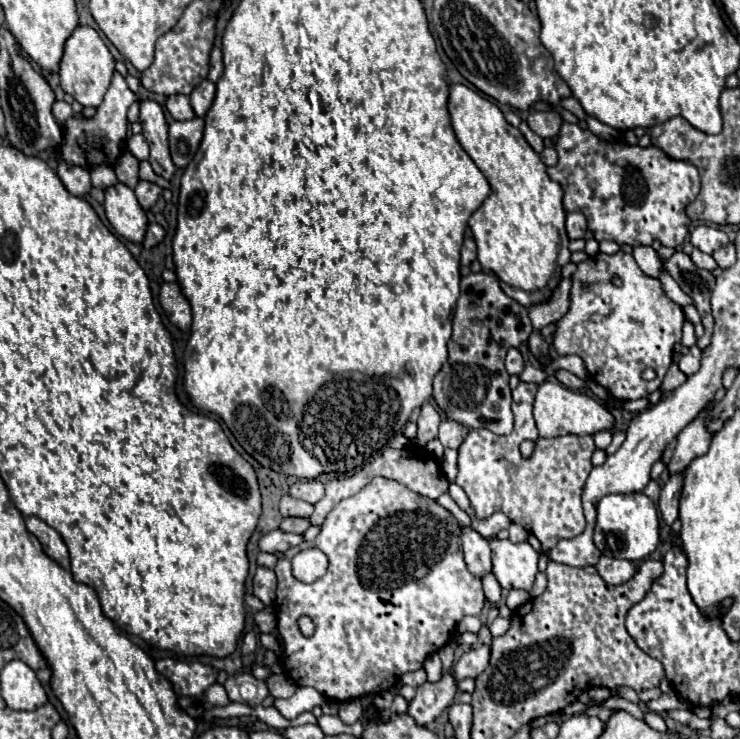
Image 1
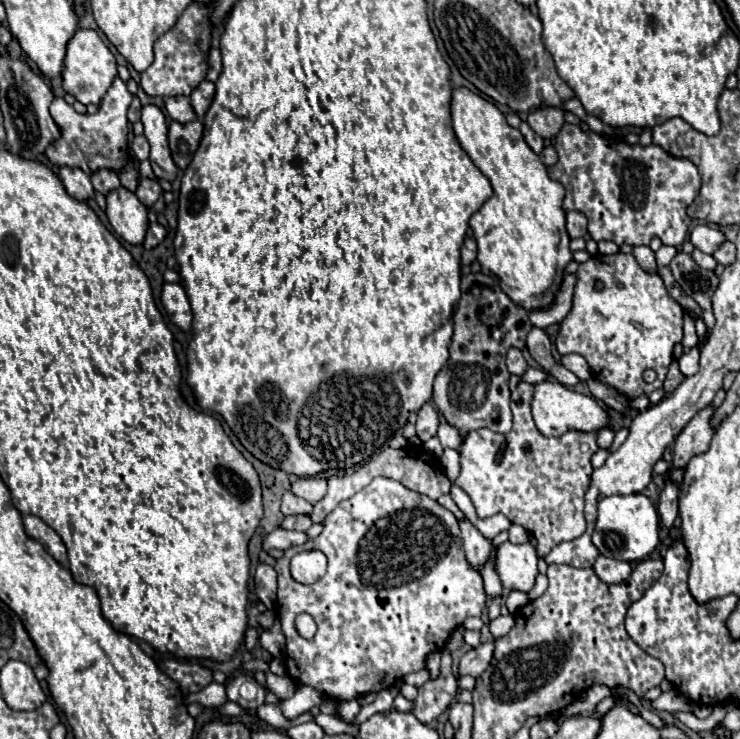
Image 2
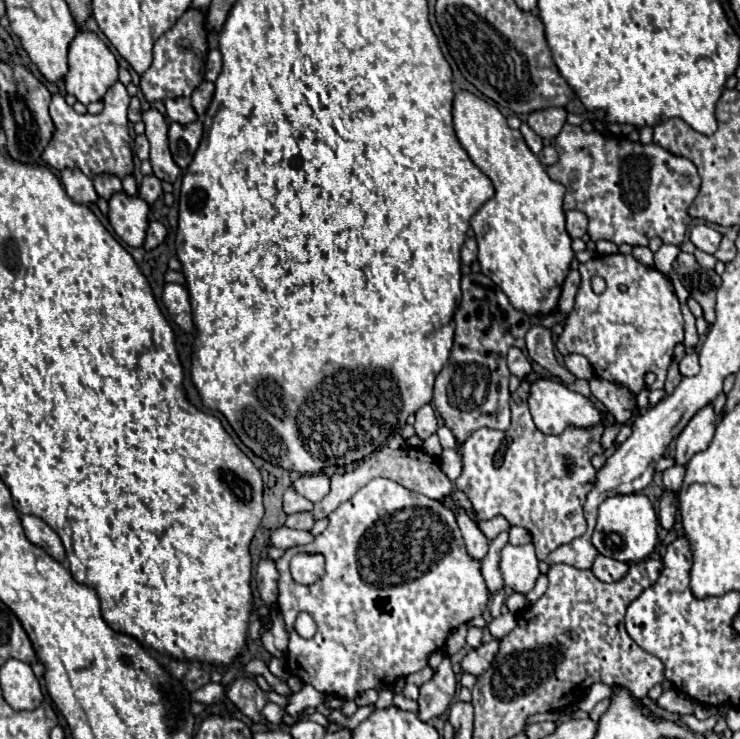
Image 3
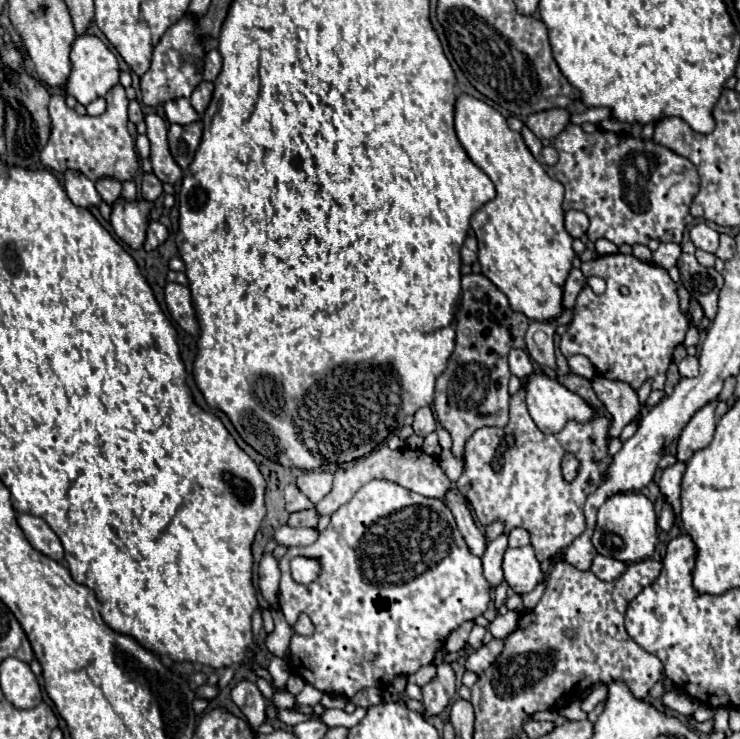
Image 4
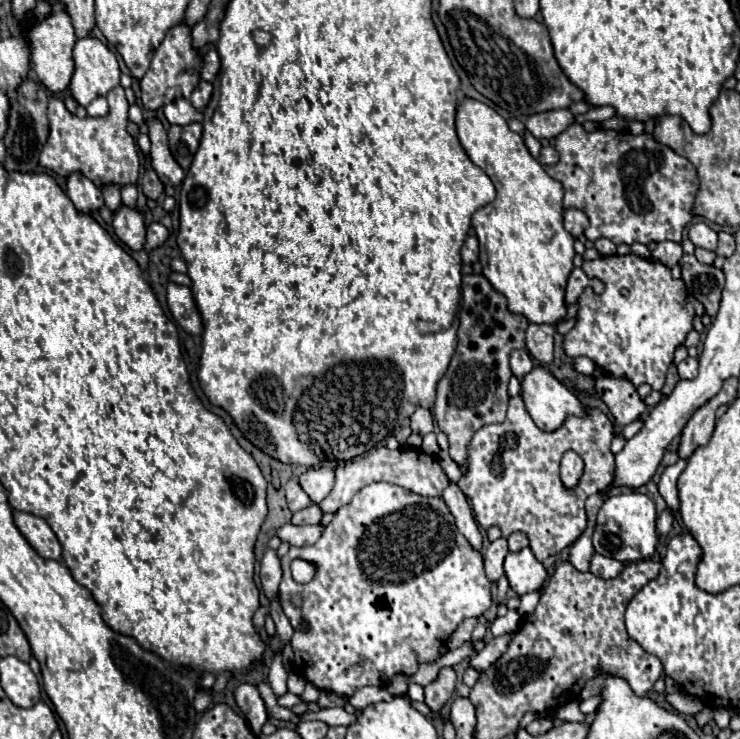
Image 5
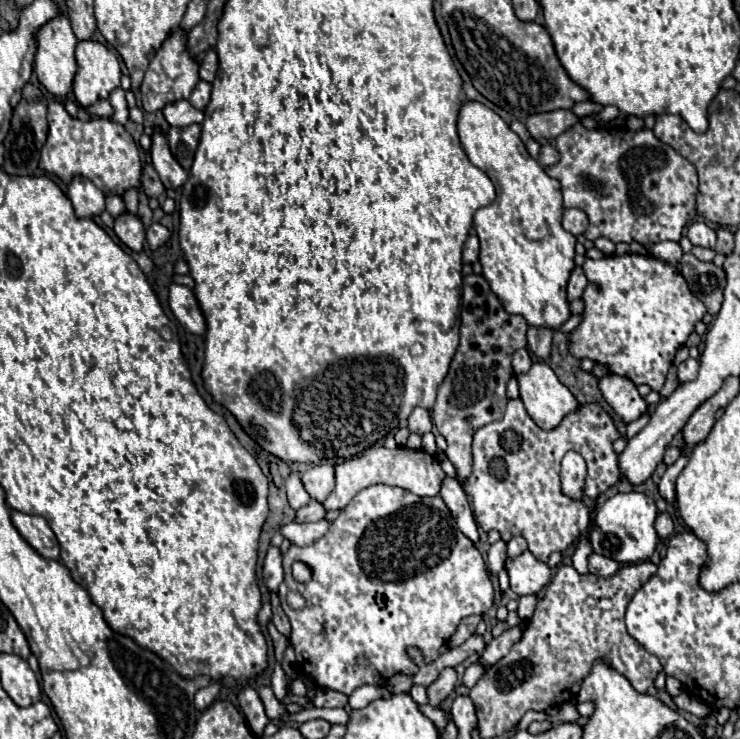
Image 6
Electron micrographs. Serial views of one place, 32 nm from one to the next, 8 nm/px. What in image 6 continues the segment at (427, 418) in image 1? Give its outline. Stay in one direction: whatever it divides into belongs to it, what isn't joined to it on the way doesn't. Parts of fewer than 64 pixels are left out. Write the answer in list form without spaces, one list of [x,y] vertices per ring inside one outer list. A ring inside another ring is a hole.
[[[416,406],[412,410],[412,414],[408,416],[408,428],[410,432],[416,432],[416,434],[424,434],[424,432],[430,432],[432,430],[432,420],[430,420],[430,412]]]

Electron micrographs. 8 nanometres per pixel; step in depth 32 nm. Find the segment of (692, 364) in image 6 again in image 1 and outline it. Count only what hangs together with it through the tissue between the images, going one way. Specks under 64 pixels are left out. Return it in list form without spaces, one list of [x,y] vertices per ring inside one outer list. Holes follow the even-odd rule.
[[[692,346],[690,350],[688,350],[688,354],[684,354],[682,358],[680,358],[680,362],[678,362],[678,366],[680,366],[680,370],[686,374],[686,376],[692,376],[692,374],[696,374],[698,370],[700,370],[700,348],[698,346]]]

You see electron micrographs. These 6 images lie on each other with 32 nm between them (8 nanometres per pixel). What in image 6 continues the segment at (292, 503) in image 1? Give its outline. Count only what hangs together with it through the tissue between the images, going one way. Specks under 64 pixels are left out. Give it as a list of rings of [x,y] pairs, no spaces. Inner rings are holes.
[[[292,472],[286,480],[286,494],[288,494],[288,502],[294,510],[302,508],[304,504],[308,504],[310,494],[306,492],[302,480],[300,480],[300,472]]]

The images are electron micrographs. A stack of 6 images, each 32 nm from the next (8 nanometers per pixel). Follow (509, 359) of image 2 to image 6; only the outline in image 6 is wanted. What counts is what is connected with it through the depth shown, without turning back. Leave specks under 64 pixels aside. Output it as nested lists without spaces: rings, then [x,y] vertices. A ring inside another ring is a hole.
[[[526,348],[522,350],[516,350],[514,352],[514,358],[512,358],[512,368],[516,374],[520,372],[528,372],[528,368],[532,366],[532,358],[530,358],[530,352]]]

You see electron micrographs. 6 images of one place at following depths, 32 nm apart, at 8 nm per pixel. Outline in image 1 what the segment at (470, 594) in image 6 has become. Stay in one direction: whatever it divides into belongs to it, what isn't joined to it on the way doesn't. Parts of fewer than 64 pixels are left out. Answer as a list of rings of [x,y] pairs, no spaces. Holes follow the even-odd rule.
[[[374,478],[366,488],[362,488],[358,494],[342,500],[324,520],[322,524],[322,532],[316,536],[314,542],[304,542],[296,548],[290,548],[288,552],[284,552],[284,558],[278,560],[276,568],[274,568],[276,576],[278,576],[278,598],[276,598],[276,614],[278,614],[278,632],[282,634],[282,640],[284,640],[284,652],[282,652],[282,666],[286,670],[286,674],[298,684],[298,686],[312,686],[316,688],[322,696],[326,698],[332,698],[332,700],[356,700],[356,698],[362,698],[362,696],[368,696],[368,694],[378,694],[378,692],[384,692],[384,690],[390,690],[402,674],[406,672],[414,672],[414,670],[420,670],[424,660],[438,652],[444,644],[448,644],[450,636],[454,634],[456,630],[456,624],[464,618],[464,616],[478,616],[484,602],[486,602],[486,596],[484,596],[484,590],[482,590],[482,580],[478,576],[474,576],[466,562],[464,562],[464,554],[462,554],[462,548],[460,548],[460,524],[458,520],[446,510],[442,508],[436,500],[430,500],[426,496],[420,496],[408,488],[404,488],[400,482],[396,480],[388,480],[388,478]],[[304,548],[320,548],[330,564],[328,564],[328,572],[318,578],[316,582],[312,584],[304,584],[304,582],[298,582],[292,572],[290,572],[290,560],[294,554],[298,554],[300,550]],[[298,616],[310,616],[316,624],[316,632],[310,636],[310,638],[304,638],[298,630]]]

